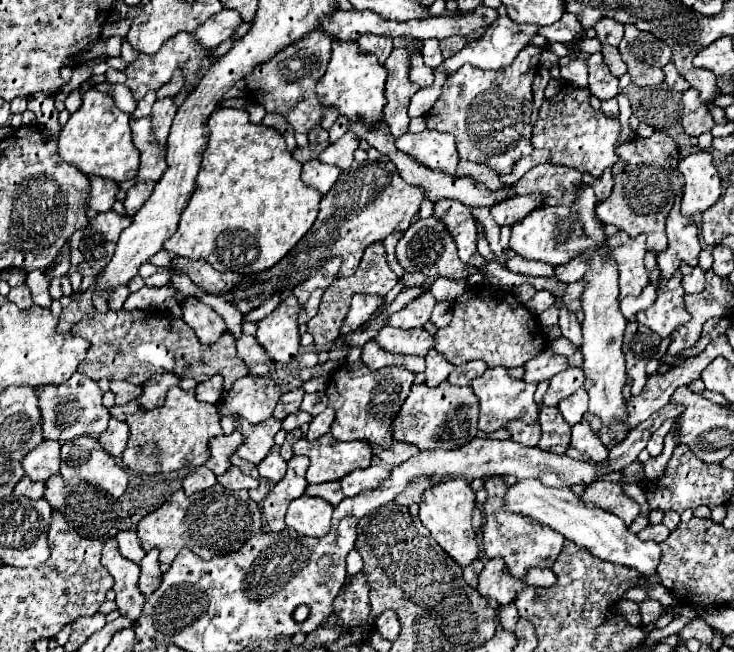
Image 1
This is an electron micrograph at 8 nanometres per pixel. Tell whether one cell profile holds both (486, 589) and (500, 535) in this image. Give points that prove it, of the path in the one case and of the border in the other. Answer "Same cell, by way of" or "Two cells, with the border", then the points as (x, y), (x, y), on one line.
Two cells, with the border (485, 560), (492, 560), (493, 558), (502, 558), (504, 560), (505, 566), (507, 567), (507, 570), (509, 571), (509, 574), (513, 578), (523, 581)

